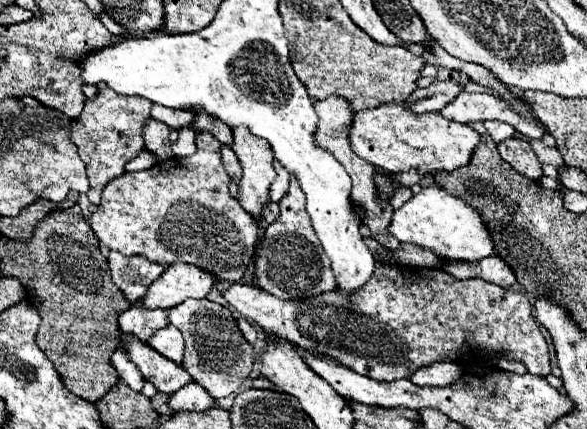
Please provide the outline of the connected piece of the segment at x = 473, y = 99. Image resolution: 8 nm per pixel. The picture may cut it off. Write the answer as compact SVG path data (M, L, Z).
M460 93L440 113L446 119L463 121L463 123L500 119L500 121L510 123L518 133L522 133L526 137L532 137L532 139L540 139L546 133L542 127L526 123L502 99L498 99L490 93Z

